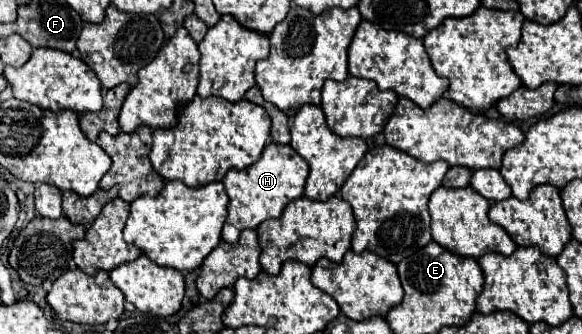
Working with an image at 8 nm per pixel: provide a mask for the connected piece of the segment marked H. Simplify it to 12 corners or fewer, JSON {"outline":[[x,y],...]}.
{"outline":[[291,146],[223,178],[223,240],[279,218],[303,196],[309,164]]}

